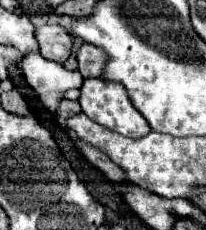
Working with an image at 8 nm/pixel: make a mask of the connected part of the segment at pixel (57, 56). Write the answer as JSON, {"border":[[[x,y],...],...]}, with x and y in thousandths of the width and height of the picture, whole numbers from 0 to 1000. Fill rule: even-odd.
{"border":[[[214,109],[175,126],[175,170],[194,187],[194,239],[272,265],[320,274],[350,230],[359,161],[301,109]]]}

